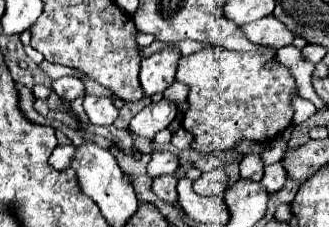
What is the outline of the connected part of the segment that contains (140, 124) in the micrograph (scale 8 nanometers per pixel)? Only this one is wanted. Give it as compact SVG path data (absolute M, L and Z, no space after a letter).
M161 99L157 103L151 103L149 107L145 107L143 111L139 111L131 125L129 131L133 135L139 137L147 137L153 139L157 135L157 131L167 129L167 125L177 117L177 107L173 103L169 103L167 99Z

